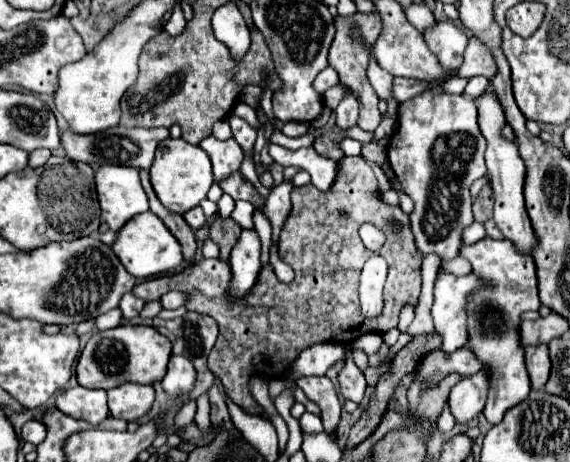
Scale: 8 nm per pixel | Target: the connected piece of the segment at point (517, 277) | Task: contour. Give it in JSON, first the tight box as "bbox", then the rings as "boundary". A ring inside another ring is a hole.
{"bbox":[463,236,541,424],"boundary":[[[487,236],[471,246],[463,246],[463,258],[471,262],[473,274],[487,284],[469,298],[467,348],[487,368],[489,374],[489,392],[483,414],[491,424],[499,424],[503,414],[523,402],[531,392],[525,368],[525,352],[523,346],[519,346],[519,324],[523,312],[537,310],[541,306],[537,296],[535,262],[531,256],[515,252],[515,246],[509,240],[493,240]]]}

